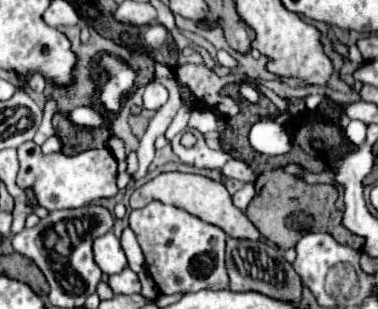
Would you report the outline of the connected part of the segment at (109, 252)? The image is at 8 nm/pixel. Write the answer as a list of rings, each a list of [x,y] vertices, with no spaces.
[[[112,231],[94,239],[94,261],[106,275],[120,273],[128,265],[120,239]]]

